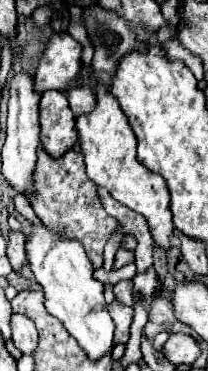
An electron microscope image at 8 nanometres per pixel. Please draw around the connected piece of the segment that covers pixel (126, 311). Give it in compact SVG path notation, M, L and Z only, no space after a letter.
M118 301L110 303L110 315L116 323L116 343L118 341L128 341L128 335L130 335L130 325L132 325L132 313L134 309L132 307L126 307Z

